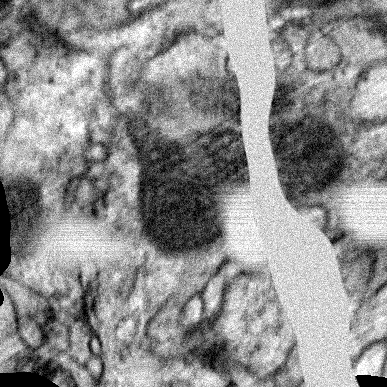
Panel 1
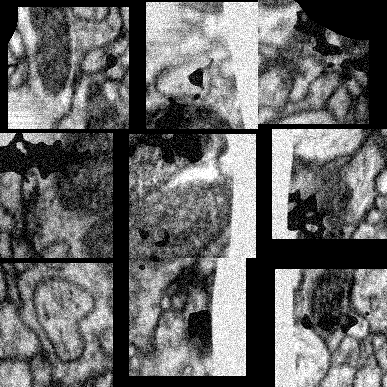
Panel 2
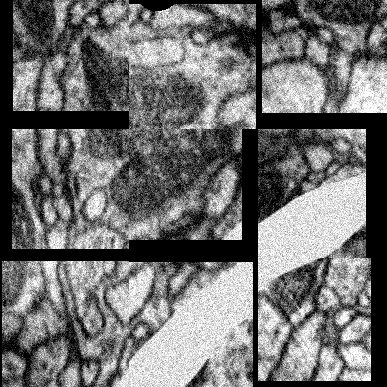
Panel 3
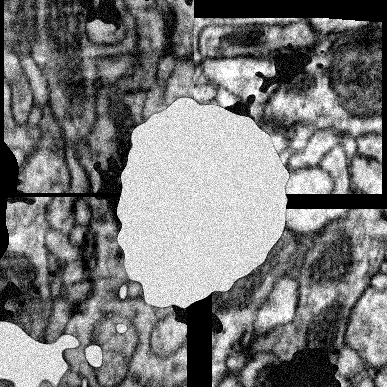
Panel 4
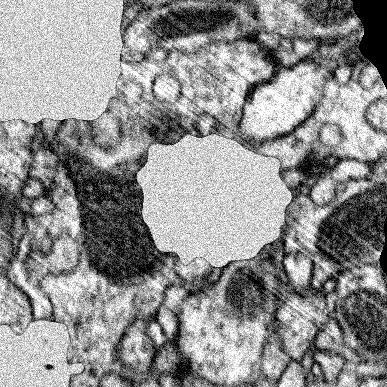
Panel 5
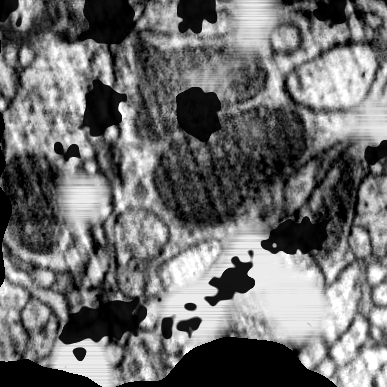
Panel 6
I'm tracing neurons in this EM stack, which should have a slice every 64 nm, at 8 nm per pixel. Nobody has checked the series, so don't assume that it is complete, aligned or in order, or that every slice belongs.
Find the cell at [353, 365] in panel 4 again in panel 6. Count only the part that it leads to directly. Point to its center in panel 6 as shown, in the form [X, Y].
[359, 240]

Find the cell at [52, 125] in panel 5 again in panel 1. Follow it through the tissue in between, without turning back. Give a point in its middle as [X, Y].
[128, 57]

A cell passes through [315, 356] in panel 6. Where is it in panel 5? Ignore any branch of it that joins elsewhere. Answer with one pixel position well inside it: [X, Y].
[275, 361]

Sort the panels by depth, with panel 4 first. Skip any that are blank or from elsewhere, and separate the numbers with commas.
4, 2, 3, 6, 1, 5

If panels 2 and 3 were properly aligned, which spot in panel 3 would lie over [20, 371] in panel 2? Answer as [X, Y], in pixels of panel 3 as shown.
[55, 358]

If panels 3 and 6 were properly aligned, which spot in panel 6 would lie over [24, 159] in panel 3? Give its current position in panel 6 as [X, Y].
[68, 138]

